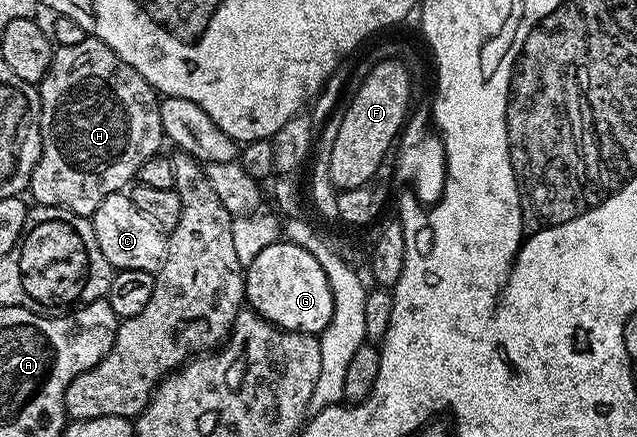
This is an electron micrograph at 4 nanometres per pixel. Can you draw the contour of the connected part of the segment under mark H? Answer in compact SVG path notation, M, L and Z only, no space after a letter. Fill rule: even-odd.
M95 38L53 51L50 73L39 82L40 133L44 145L38 166L34 166L30 193L37 205L58 206L90 218L98 210L102 198L127 189L137 179L142 162L161 151L160 143L165 143L166 137L160 117L160 100L156 89L149 86L134 66L122 62L110 46ZM63 60L68 60L68 68L59 72Z

